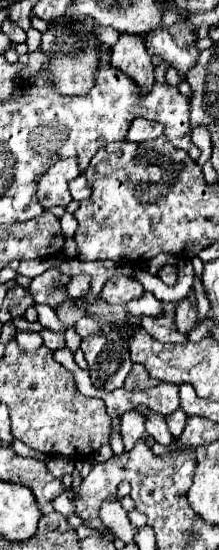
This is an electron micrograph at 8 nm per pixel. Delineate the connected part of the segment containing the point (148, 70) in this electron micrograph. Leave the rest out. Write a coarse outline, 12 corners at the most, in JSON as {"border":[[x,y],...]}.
{"border":[[122,34],[110,64],[128,74],[140,94],[154,82],[142,36]]}

